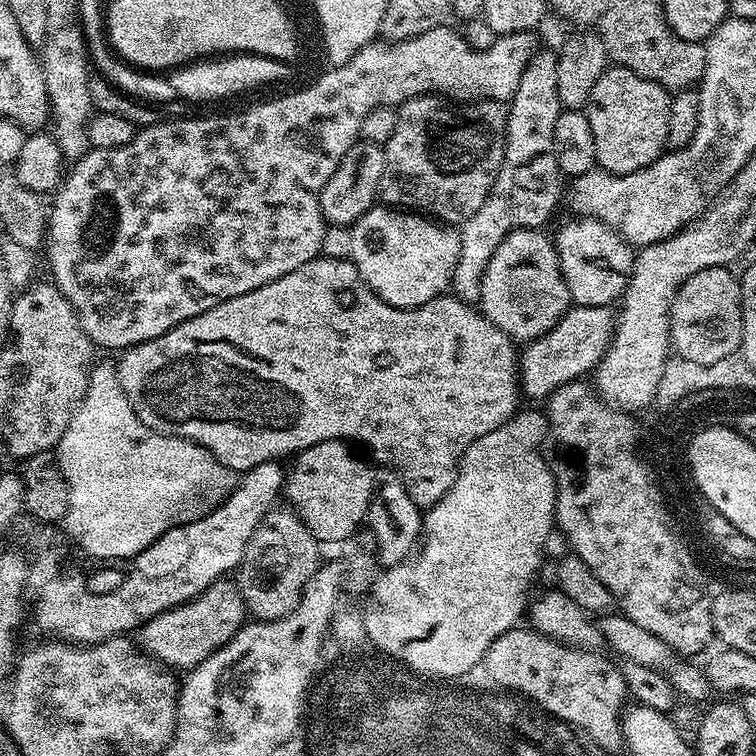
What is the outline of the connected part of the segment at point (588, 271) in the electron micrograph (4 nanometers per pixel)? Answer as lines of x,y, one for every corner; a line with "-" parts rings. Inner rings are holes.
592,216
568,218
554,235
556,253
569,297
577,305
586,307
612,306
628,289
628,277
632,275
633,249
628,241
616,233
615,228
603,224

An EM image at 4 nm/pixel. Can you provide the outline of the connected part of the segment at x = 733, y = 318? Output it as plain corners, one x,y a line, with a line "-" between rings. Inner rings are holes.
731,267
707,268
688,276
676,292
670,322
670,348
677,356
693,362
712,364
727,361
740,351
742,342
742,290

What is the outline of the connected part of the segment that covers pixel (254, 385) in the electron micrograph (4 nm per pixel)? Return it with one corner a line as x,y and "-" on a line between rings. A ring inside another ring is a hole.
327,254
321,255
319,258
306,262
302,266
298,266
298,270
290,270
290,274
282,274
282,278
274,278
274,282
266,282
266,286
262,286
258,290
250,290
246,294
242,294
238,298
230,298
226,302
222,302
218,306
214,306
210,310
206,310
202,314
198,314
194,318
190,318
186,322
182,322
178,326
171,328
165,336
154,338
150,342
142,342
136,344
133,348
127,349
123,353
124,356
120,360
120,368
115,369
116,379
119,380
122,390
126,394
126,398
130,402
130,406
134,410
134,414
138,414
138,418
146,427
155,432
161,432
167,436
181,436
184,440
193,440
194,443
200,444
203,448
207,448
216,459
220,460
227,468
232,469
233,473
243,474
250,471
252,467
258,466
259,463
265,463
267,460
283,461
283,456
287,458
295,457
297,454
304,452
310,446
314,446
318,442
326,442
327,440
342,440
351,442
353,445
359,446
361,449
368,448
367,455
373,461
384,464
385,469
391,470
403,480
404,485
408,487
410,498
414,498
414,502
422,510
427,510
435,506
440,499
450,490
450,486
454,486
456,476
460,473
460,462
464,458
464,451
472,445
478,438
482,438
482,434
490,434
490,430
498,430
498,426
502,426
511,417
515,416
518,411
516,403
522,400
522,391
518,379
518,348
512,339
502,330
498,330
498,326
494,326
494,322
490,322
490,318
480,311
479,307
463,304
456,296
445,294
434,298
430,302
426,302
417,308
395,308
386,302
382,302
382,298
378,298
378,294
374,294
374,290
370,290
364,285
360,275
356,273
356,267
352,265
351,259
335,260

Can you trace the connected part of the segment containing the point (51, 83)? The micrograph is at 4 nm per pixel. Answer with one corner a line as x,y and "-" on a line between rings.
79,27
56,28
49,31
47,40
42,45
42,67
44,81
50,101
50,124
58,142
58,150
62,150
65,161
75,162
90,151
88,143
88,122
94,109
90,102
90,57
88,45
84,42
84,33

